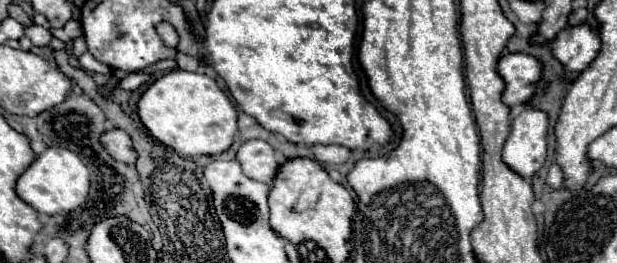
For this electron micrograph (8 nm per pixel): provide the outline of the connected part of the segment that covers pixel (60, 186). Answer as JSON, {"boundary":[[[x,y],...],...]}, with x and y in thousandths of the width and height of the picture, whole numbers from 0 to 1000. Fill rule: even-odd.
{"boundary":[[[75,563],[26,684],[26,738],[65,814],[94,814],[126,791],[146,715],[146,654],[130,601],[107,563]]]}

